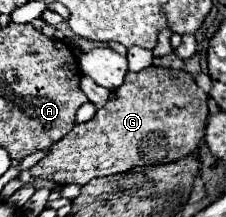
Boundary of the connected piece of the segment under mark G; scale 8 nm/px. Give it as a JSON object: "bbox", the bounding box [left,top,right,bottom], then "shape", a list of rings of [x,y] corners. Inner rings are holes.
{"bbox":[31,66,209,186],"shape":[[[149,66],[143,72],[129,72],[127,82],[111,92],[107,106],[53,144],[51,154],[33,166],[31,174],[57,184],[85,186],[93,178],[127,172],[135,166],[169,164],[185,158],[199,148],[205,136],[207,100],[209,96],[185,70]]]}

